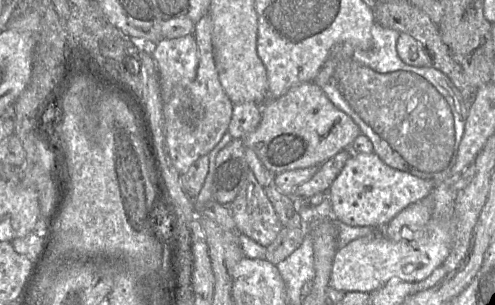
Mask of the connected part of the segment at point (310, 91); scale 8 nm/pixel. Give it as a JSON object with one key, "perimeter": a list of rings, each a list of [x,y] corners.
{"perimeter":[[[314,82],[290,88],[278,98],[269,98],[261,106],[259,125],[242,138],[262,164],[275,174],[322,165],[341,150],[352,145],[361,134],[358,124],[338,109]]]}

